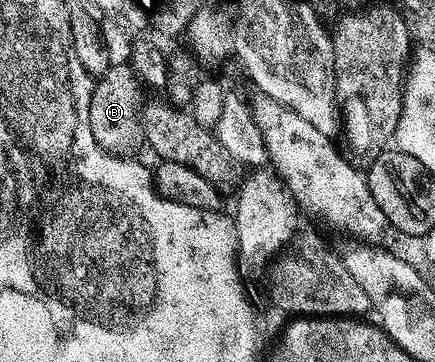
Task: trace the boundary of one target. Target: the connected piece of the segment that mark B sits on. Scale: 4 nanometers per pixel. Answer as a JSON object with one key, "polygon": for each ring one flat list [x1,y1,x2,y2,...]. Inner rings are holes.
{"polygon":[[110,64,104,73,96,78,93,93,89,96,89,122,91,135,95,135,95,143,101,149,114,155,130,155,137,148,142,148,143,134,141,131,141,91,139,78,133,72,132,64]]}

